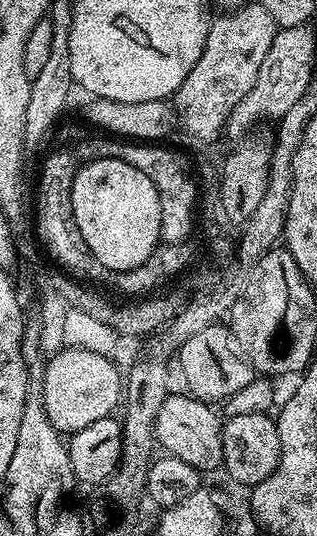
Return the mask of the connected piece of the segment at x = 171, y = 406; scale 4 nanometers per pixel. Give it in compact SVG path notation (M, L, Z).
M182 393L164 399L154 423L154 440L169 456L184 459L199 471L217 470L222 463L222 421L207 402Z

